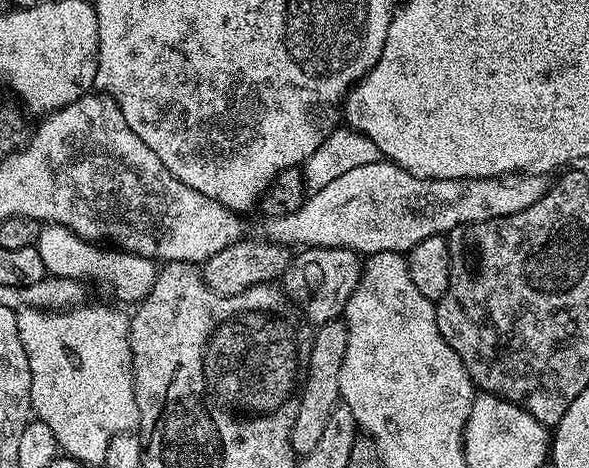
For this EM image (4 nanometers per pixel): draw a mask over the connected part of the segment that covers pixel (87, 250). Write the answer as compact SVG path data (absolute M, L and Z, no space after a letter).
M43 225L37 248L40 260L44 260L47 275L55 278L76 278L83 284L102 282L122 302L131 304L141 302L148 296L152 284L158 278L159 267L155 259L129 254L126 250L107 248L102 244L85 242L66 226Z

